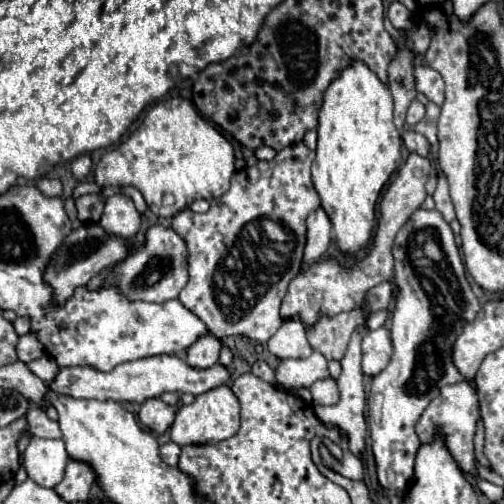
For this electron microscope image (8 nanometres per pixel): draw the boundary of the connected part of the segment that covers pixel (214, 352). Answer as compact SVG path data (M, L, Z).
M205 335L187 349L187 363L195 369L209 369L219 361L219 351L221 343L213 335Z

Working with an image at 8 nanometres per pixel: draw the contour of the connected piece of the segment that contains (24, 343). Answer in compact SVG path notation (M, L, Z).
M29 331L29 333L19 337L19 343L17 343L17 359L19 361L29 363L29 361L41 357L43 353L45 353L43 343L39 341L39 337L35 337L33 331Z

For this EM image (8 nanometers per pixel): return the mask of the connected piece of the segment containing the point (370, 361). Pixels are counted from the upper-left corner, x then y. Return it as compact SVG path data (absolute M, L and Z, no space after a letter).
M387 325L369 331L363 337L363 373L377 375L383 371L391 359L393 345L391 345L391 331Z

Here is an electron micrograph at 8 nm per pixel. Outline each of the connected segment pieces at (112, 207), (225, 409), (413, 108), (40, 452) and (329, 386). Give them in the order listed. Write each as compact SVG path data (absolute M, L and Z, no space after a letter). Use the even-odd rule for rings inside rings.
M117 193L117 195L107 199L99 225L111 235L131 239L139 231L141 215L139 215L139 211L135 209L133 201L127 195Z
M219 385L215 389L209 389L207 393L201 393L199 397L195 397L195 403L183 405L177 411L175 421L171 425L171 441L177 443L179 447L197 443L217 443L233 437L237 429L239 429L239 401L227 385Z
M415 99L411 105L409 105L409 111L407 111L407 125L415 125L423 119L425 115L425 107Z
M31 437L23 459L29 479L41 487L55 487L63 479L69 455L61 439Z
M331 377L315 381L311 385L311 397L313 397L313 405L335 405L335 401L339 401L337 381Z

